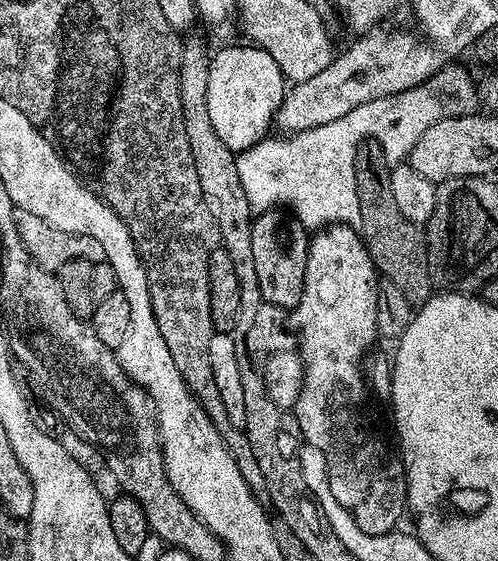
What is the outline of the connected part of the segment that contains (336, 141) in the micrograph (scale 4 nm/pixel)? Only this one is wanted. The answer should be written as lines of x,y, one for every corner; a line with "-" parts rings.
451,67
440,68
429,86
410,88
392,96
377,98
373,102
365,102
361,106
357,106
357,110
349,110
349,114
337,118
337,122
325,122
323,126
284,135
281,138
284,140
264,138
252,148
240,151
235,157
237,174
241,177
241,186
245,189
245,198
249,198
252,213
258,214
270,208
286,206
311,230
322,230
328,224
358,225
359,203
357,202
355,159
359,149
368,142
374,142
383,149
388,164
394,166
406,161
410,157
413,146
417,146
417,138
421,138
421,134
425,134
425,130
429,130
429,126
444,119
443,100
435,92
444,92
451,100
471,100
477,96
477,84
475,88
470,74
462,72
459,68

